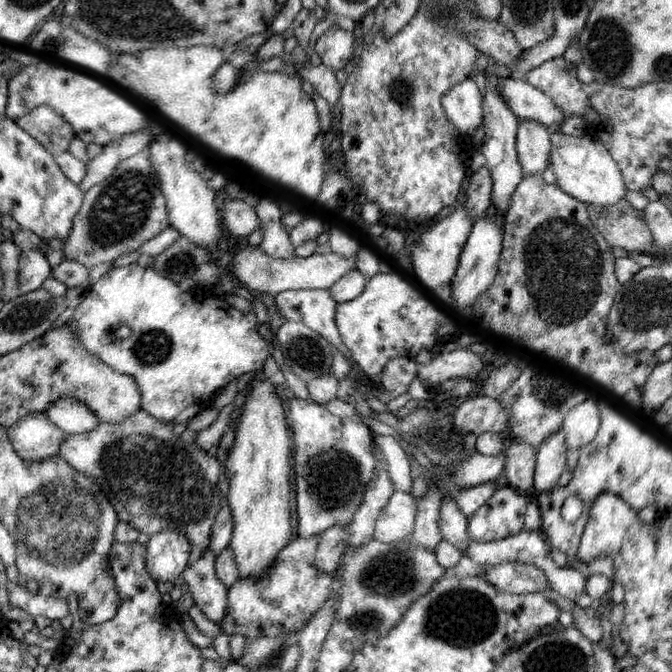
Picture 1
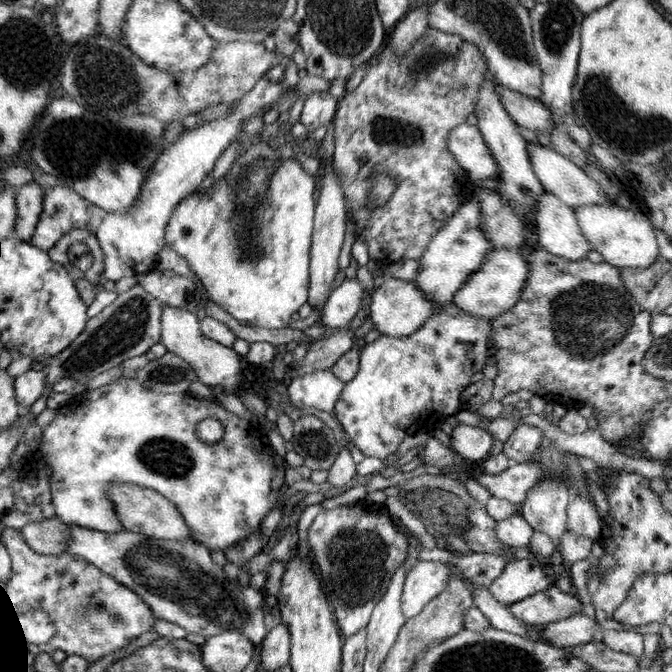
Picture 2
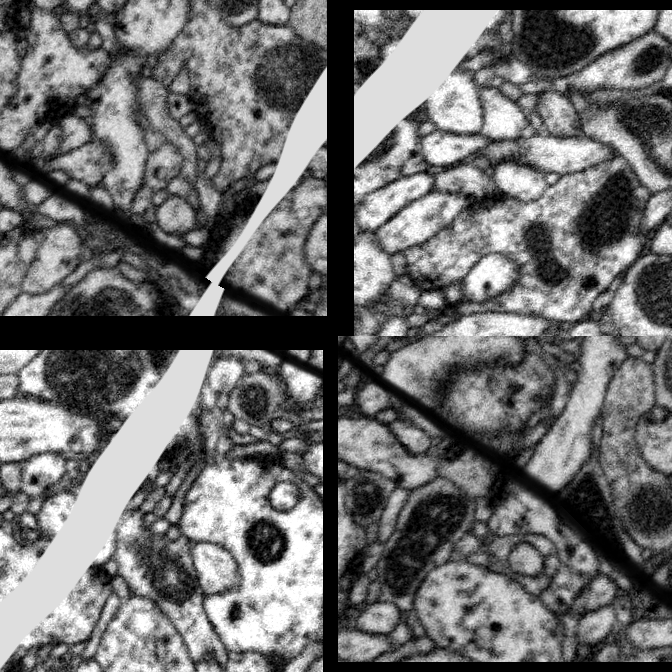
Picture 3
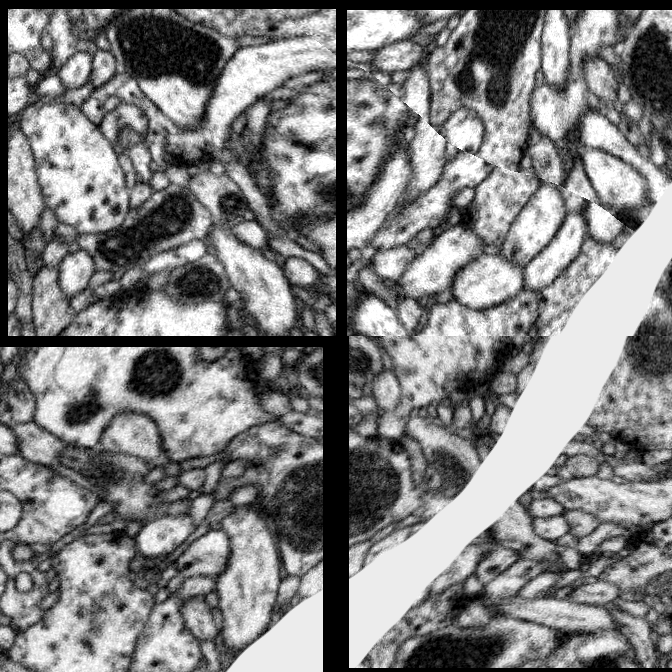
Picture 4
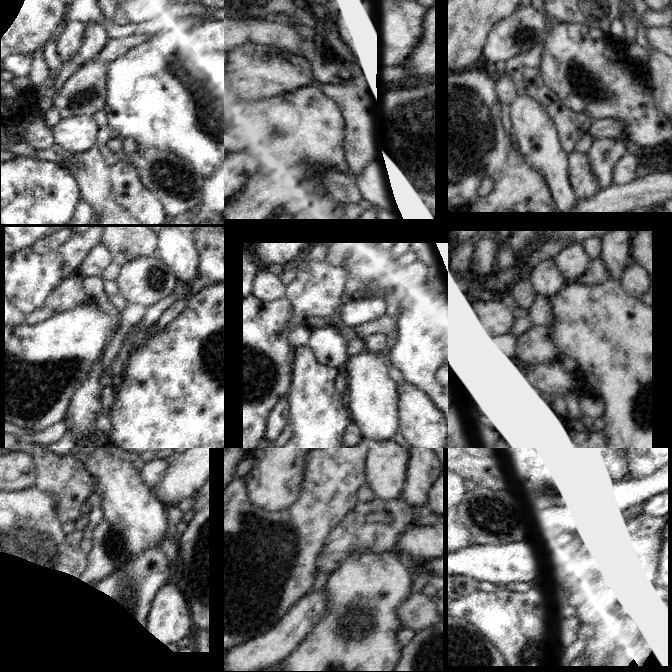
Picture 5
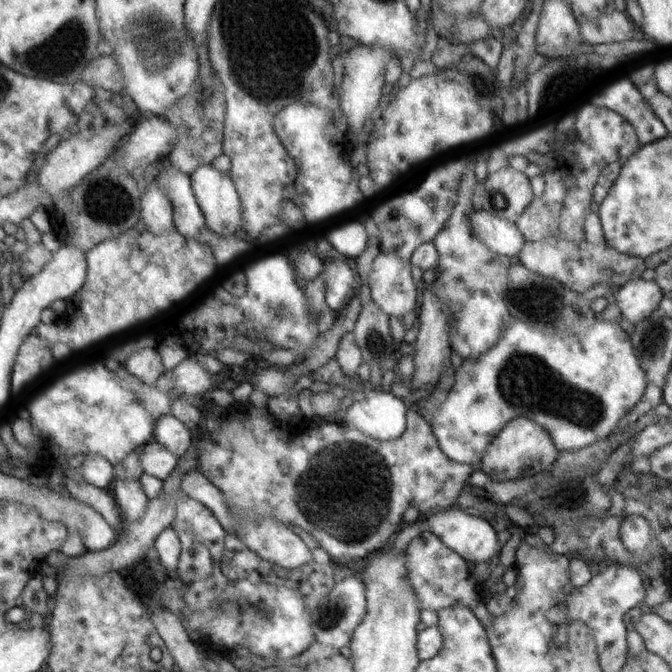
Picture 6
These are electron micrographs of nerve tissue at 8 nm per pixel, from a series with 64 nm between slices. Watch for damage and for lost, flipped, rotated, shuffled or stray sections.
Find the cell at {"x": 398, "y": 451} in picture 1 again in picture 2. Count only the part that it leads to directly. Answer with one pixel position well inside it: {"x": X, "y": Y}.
{"x": 479, "y": 569}

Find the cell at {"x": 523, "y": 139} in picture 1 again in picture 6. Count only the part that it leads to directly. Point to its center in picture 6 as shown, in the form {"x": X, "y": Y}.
{"x": 156, "y": 214}

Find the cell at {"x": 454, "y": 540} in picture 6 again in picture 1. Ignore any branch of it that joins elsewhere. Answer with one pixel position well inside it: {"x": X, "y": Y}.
{"x": 168, "y": 556}

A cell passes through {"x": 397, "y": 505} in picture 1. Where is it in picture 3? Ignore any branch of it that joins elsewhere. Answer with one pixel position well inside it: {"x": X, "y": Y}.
{"x": 58, "y": 255}

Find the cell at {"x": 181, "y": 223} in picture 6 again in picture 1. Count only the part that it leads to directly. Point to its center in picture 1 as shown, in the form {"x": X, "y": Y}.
{"x": 479, "y": 263}

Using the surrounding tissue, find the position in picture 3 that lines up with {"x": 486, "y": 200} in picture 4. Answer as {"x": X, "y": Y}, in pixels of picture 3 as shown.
{"x": 447, "y": 265}

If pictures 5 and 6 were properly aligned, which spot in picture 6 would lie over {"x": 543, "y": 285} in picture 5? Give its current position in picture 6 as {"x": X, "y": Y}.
{"x": 174, "y": 426}

